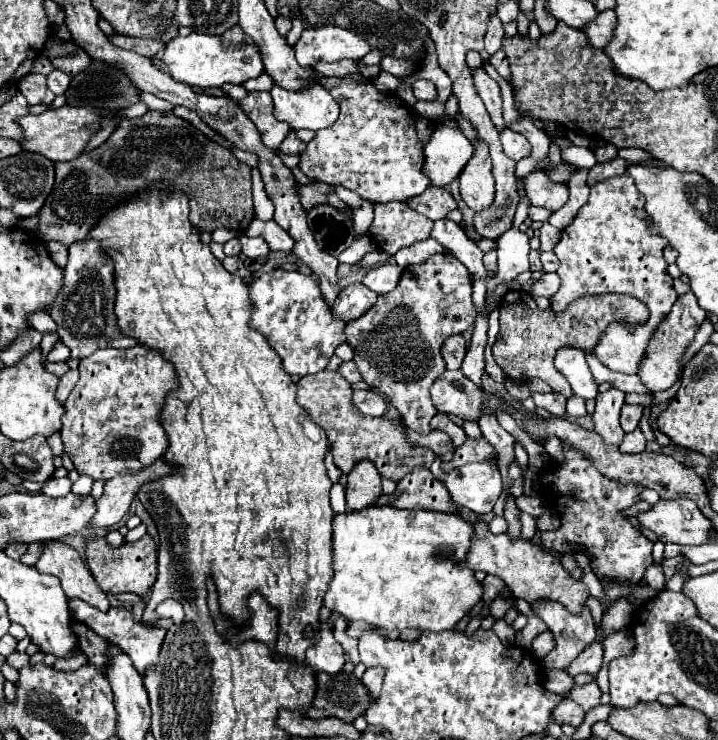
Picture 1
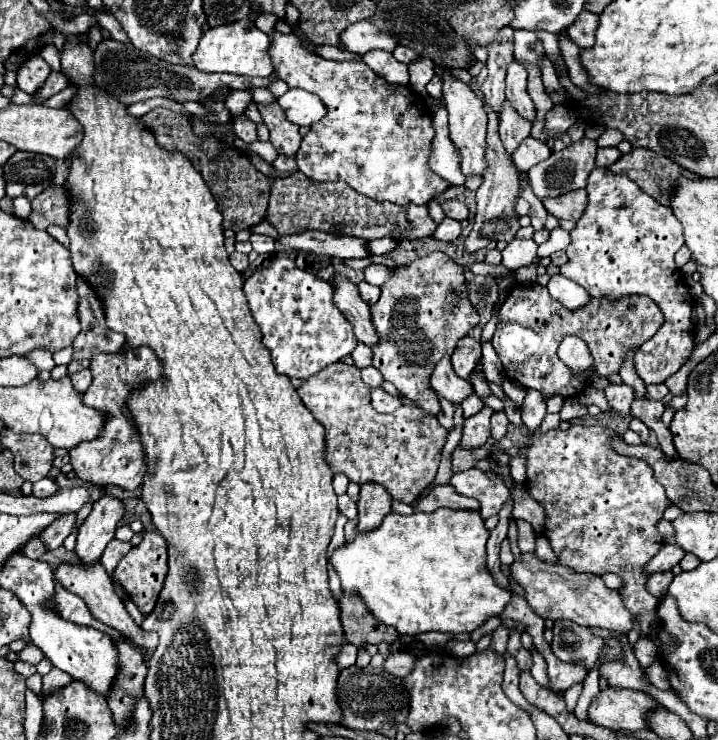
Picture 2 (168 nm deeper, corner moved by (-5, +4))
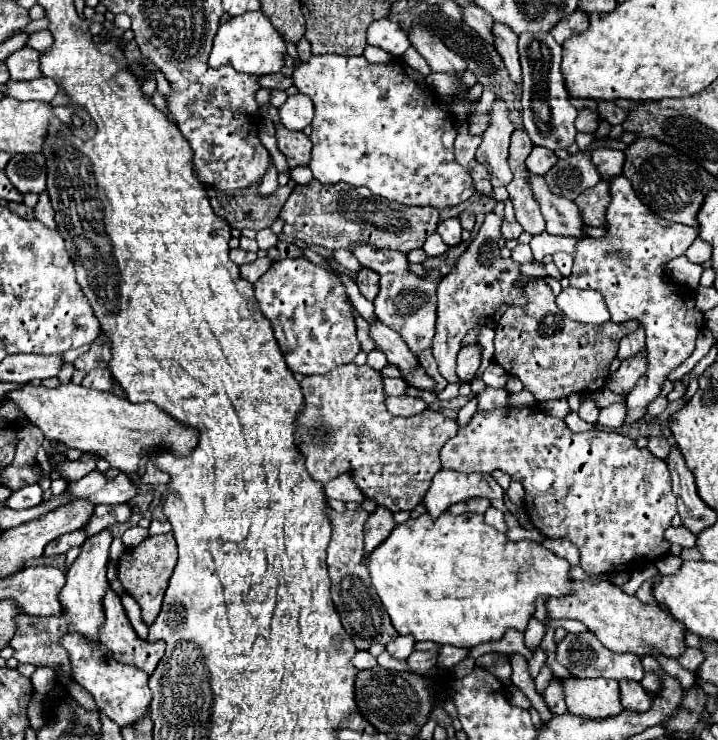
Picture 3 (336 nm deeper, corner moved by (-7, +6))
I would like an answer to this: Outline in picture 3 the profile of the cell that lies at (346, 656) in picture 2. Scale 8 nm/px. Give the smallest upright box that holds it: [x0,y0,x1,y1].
[353,651,377,669]

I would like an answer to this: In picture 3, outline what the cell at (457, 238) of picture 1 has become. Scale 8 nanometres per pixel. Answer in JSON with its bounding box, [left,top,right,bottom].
[437,217,461,247]

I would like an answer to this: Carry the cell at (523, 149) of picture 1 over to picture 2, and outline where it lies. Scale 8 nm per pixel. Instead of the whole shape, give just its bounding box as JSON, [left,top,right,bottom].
[513,137,551,171]

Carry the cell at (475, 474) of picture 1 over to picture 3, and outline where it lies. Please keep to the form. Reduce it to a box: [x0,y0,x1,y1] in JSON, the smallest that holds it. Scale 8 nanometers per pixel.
[423,469,507,519]

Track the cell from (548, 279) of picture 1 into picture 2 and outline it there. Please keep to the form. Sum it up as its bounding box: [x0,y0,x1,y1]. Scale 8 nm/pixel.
[547,275,591,311]

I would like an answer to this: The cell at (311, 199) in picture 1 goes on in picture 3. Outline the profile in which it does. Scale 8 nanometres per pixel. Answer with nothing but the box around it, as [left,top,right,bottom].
[279,179,439,253]

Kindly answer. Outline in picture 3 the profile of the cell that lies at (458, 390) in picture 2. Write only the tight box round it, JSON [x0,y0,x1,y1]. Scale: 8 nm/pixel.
[433,211,525,383]

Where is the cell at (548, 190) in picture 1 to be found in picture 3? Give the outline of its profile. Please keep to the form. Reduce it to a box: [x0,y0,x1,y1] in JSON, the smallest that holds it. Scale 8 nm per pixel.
[575,181,609,227]

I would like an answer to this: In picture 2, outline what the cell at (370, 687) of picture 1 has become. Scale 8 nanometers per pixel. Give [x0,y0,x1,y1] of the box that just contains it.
[383,651,415,677]

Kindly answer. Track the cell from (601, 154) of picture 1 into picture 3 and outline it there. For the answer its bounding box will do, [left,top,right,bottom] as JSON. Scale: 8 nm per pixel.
[591,149,625,179]

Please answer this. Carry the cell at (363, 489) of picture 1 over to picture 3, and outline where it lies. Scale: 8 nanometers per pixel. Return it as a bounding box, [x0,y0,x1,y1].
[365,505,395,553]

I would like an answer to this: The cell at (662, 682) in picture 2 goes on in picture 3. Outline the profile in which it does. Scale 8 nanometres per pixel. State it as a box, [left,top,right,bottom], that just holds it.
[641,671,663,693]

